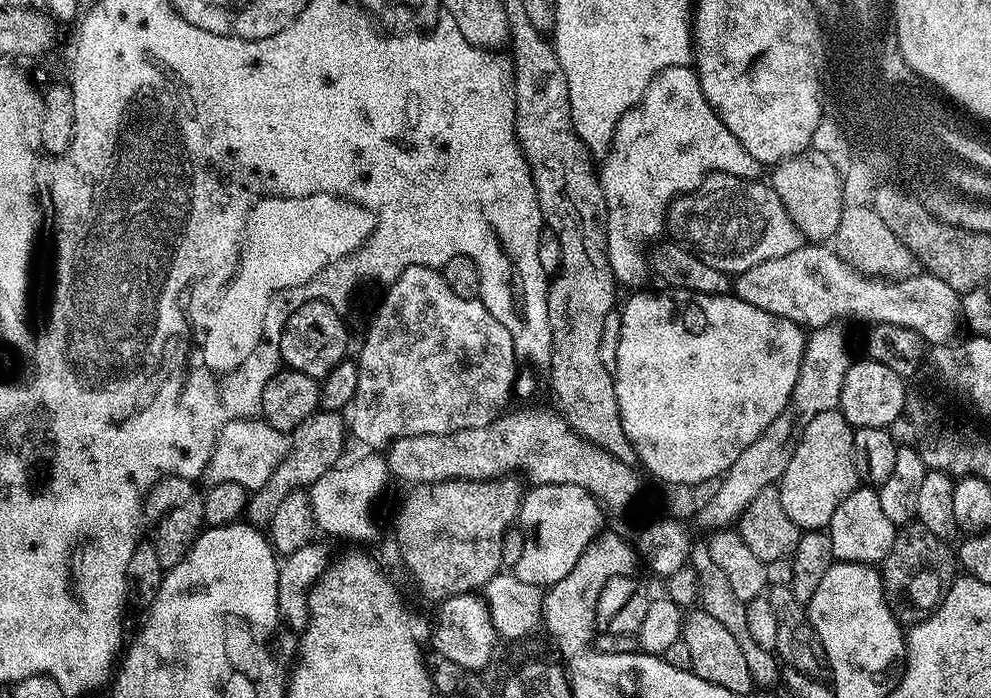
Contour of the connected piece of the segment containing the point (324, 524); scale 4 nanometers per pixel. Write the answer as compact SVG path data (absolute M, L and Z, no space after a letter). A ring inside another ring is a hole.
M374 452L366 454L368 455L359 458L356 466L352 462L336 465L309 485L308 501L311 502L313 523L319 531L332 532L338 526L352 526L360 522L352 532L356 539L368 542L375 536L375 526L362 521L365 520L369 507L390 481L390 473L387 459L383 455Z

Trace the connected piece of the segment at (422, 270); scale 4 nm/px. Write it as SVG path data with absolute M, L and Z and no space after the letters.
M415 262L409 263L408 268L406 270L402 270L402 274L397 278L397 280L391 281L391 283L387 285L387 288L388 293L385 294L384 301L381 302L380 309L377 310L376 317L373 318L372 325L369 326L368 333L366 333L364 336L364 345L362 345L360 348L360 358L358 357L359 368L357 370L357 390L356 395L350 401L350 409L352 408L352 420L350 416L351 435L353 432L353 434L356 435L362 443L369 444L369 449L380 450L385 446L391 444L392 441L397 440L398 438L402 438L403 436L421 436L422 434L446 434L447 432L457 432L458 430L462 430L463 428L473 428L479 424L487 424L493 413L497 411L497 409L495 410L495 408L503 402L508 392L510 394L510 391L514 386L513 382L516 376L516 372L515 370L512 370L512 363L514 363L515 360L518 360L518 350L516 349L514 342L512 341L512 332L510 330L506 330L506 326L502 322L498 322L498 318L494 314L490 314L490 310L488 309L488 305L487 303L485 303L485 301L479 298L462 298L458 294L454 294L454 290L450 290L450 286L446 286L443 271L437 270L435 268L428 268L425 264L418 264Z

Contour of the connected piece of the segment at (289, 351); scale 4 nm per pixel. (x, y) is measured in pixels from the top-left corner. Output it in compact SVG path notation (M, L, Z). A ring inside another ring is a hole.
M322 300L303 301L296 306L280 336L280 356L289 368L307 376L325 377L348 356L348 328L340 317L341 309Z

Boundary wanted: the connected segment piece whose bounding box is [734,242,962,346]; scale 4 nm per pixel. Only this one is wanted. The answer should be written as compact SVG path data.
M816 242L805 243L804 247L794 250L794 254L782 254L782 258L770 258L739 273L735 277L735 299L750 302L750 306L758 306L766 310L769 316L781 316L793 324L807 326L809 329L821 328L823 324L833 323L836 316L854 316L867 322L890 322L903 328L919 332L925 341L932 346L940 346L956 332L956 323L960 324L961 297L942 278L921 274L906 276L897 281L875 276L863 276L855 272L831 247L821 246Z

